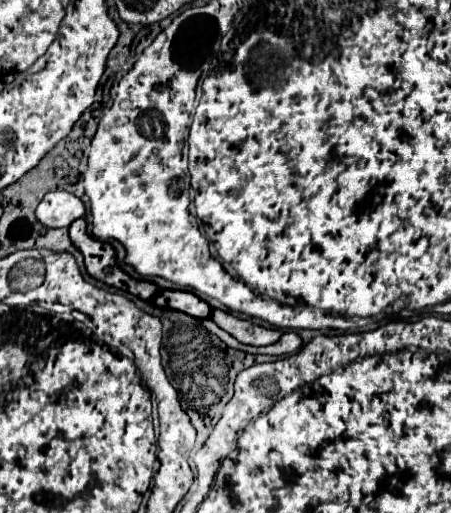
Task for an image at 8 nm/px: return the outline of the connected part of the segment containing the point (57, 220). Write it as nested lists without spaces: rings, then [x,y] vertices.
[[[68,191],[46,193],[36,209],[36,217],[46,227],[70,227],[76,219],[84,217],[84,203]]]

